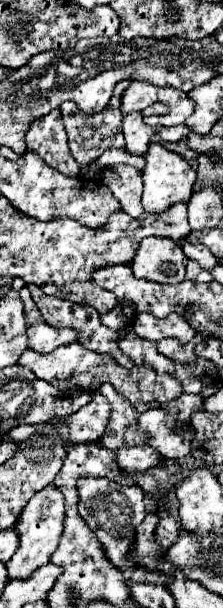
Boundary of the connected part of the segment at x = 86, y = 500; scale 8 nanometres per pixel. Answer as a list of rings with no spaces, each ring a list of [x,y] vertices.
[[[79,479],[79,515],[85,519],[97,541],[105,549],[105,557],[119,569],[135,569],[137,563],[131,559],[131,551],[135,547],[135,529],[141,525],[145,517],[143,489],[123,487],[109,479]]]

